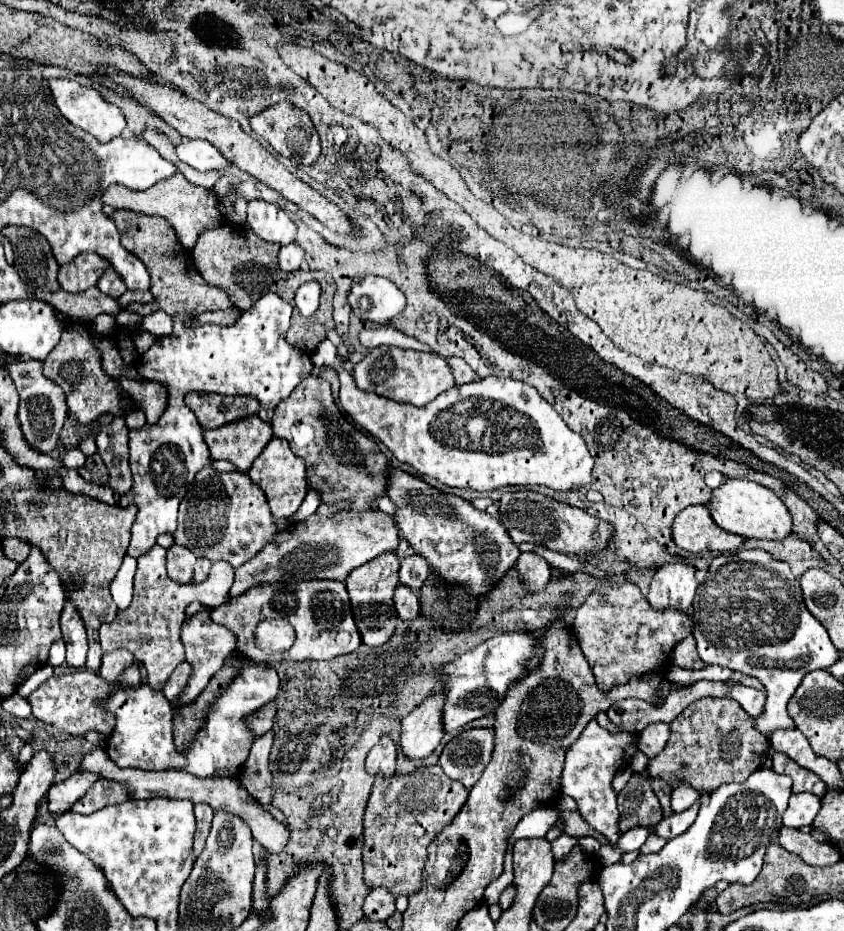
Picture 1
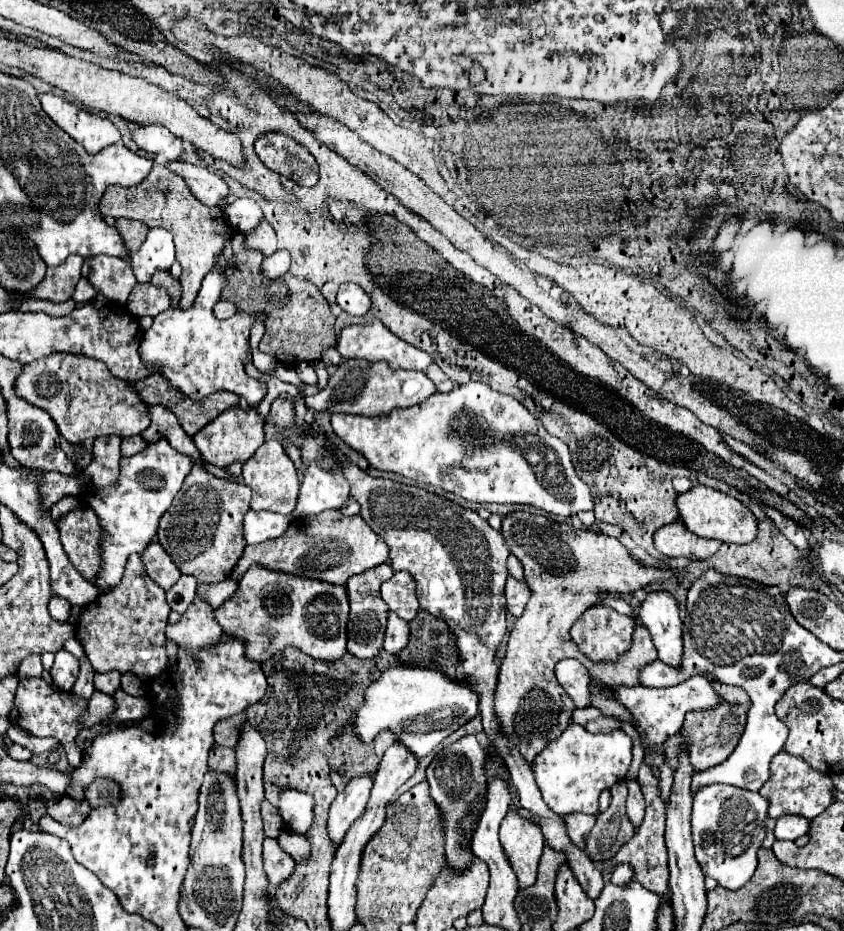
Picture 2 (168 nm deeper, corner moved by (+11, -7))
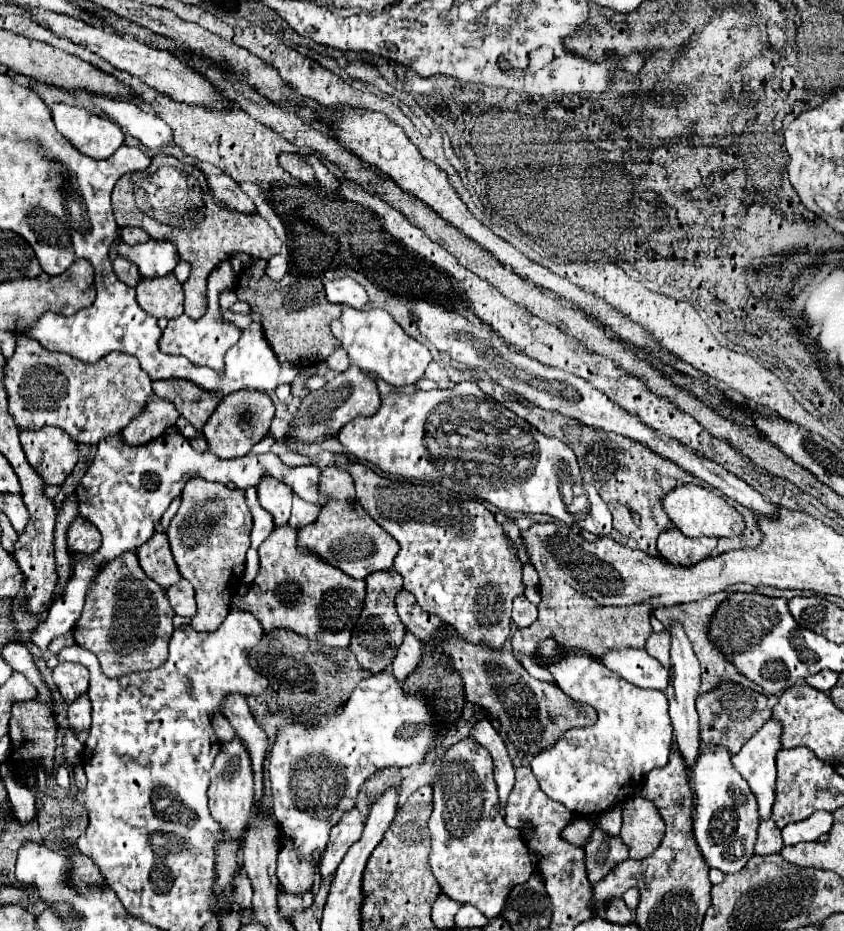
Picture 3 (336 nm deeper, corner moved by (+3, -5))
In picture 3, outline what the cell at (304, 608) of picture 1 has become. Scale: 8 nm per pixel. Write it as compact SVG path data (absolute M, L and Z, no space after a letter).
M279 526L271 532L259 546L257 578L247 594L235 594L231 598L231 608L253 614L267 634L275 628L287 628L329 648L347 648L351 630L363 608L365 582L341 574L339 568L329 568L313 552L297 550L295 538L295 528L291 526Z

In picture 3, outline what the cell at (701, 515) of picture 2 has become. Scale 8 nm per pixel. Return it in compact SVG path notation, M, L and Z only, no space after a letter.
M683 484L677 486L673 492L669 492L663 500L663 508L669 514L671 522L685 534L691 538L697 536L715 536L715 538L733 538L733 536L741 536L745 530L745 520L743 516L731 506L727 504L725 498L717 496L715 492L701 488L697 484Z

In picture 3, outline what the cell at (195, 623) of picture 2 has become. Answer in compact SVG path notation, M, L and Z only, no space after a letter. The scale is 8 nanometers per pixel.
M203 478L185 484L181 506L167 528L167 536L181 576L195 588L197 614L189 624L193 630L213 632L227 618L229 600L243 580L249 532L251 512L245 504L245 490L229 490L223 484L207 482Z

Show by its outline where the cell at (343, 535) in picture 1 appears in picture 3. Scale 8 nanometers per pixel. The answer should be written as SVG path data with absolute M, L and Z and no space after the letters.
M331 500L325 504L313 524L307 524L297 530L297 548L309 550L319 556L325 564L339 568L347 576L367 578L377 570L389 570L393 558L399 552L399 544L389 536L369 514L357 504L357 500Z

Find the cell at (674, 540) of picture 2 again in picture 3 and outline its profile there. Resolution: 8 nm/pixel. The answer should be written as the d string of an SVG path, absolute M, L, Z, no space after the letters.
M669 528L657 538L657 548L667 562L691 566L713 554L717 538L687 538L679 528Z

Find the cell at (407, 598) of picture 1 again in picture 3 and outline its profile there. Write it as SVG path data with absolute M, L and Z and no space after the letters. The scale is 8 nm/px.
M405 632L405 638L403 638L401 646L397 648L397 656L391 664L393 676L397 676L397 680L403 682L407 678L407 674L413 672L413 668L419 664L419 660L421 660L421 642L415 634Z

